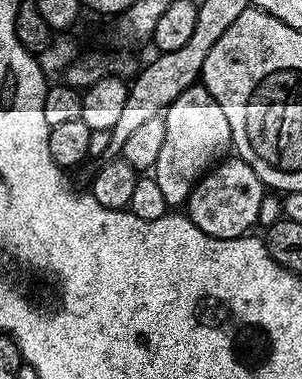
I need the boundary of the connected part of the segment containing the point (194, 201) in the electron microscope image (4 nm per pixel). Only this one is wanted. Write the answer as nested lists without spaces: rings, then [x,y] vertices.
[[[227,157],[192,188],[184,207],[187,218],[208,236],[217,238],[241,238],[251,233],[250,229],[258,226],[260,204],[264,197],[264,187],[260,176],[242,158]]]

